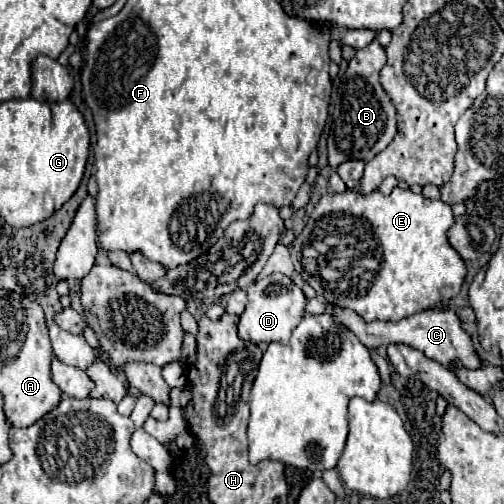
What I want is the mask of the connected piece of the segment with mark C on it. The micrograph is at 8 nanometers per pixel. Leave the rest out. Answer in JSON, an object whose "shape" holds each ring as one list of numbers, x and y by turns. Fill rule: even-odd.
{"shape":[[331,306,331,312,335,312,335,316,339,316,339,320,343,320,343,324,347,324,347,328,351,328,351,332,367,348,383,348,389,344,407,344,411,348,421,350,425,356,431,356,431,360,439,360,439,364,443,364,447,368,451,368,451,364,447,364,447,360,455,360,455,356,459,356,459,360,463,360,463,364,475,364,477,352,473,348,473,342,471,342,469,334,461,328,461,322,453,310,421,310,399,322,371,322,371,324,363,322,363,318,355,316,355,312,347,312,343,308]]}

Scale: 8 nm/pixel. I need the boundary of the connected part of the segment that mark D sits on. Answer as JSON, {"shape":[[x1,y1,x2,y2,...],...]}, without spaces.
{"shape":[[275,272,267,278,255,280,247,288,247,294,249,294,249,302,245,312,239,318,239,336,245,342,253,342,253,344,259,344,259,342,289,344,291,332,295,330,295,326,301,322,305,314,307,298,303,290,297,284,293,284,285,274]]}

